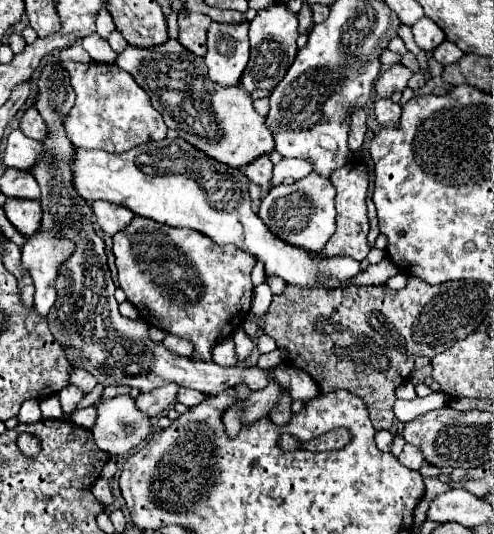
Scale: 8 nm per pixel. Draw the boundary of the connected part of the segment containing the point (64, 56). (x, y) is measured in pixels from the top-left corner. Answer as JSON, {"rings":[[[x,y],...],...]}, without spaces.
{"rings":[[[70,45],[60,53],[62,61],[78,61],[78,63],[92,63],[94,59],[84,51],[84,47],[80,45]]]}

